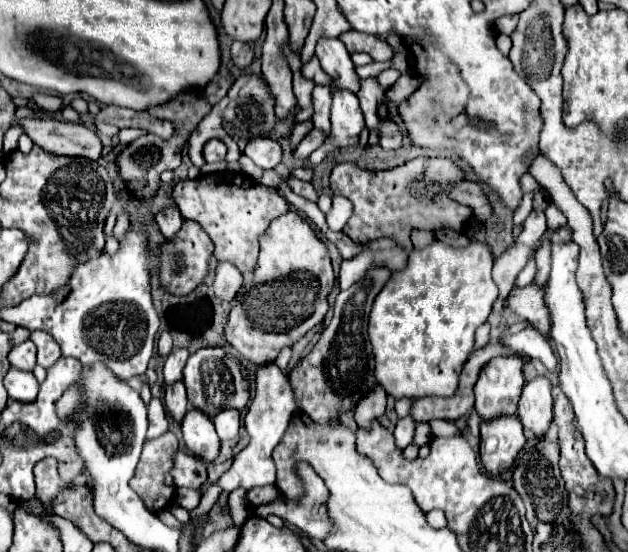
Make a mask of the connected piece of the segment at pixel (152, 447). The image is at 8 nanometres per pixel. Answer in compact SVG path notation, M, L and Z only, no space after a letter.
M166 432L154 440L146 440L144 444L140 464L130 480L130 488L138 492L150 512L164 510L174 498L176 486L172 484L170 472L174 468L174 452L178 450L178 440L172 432Z

